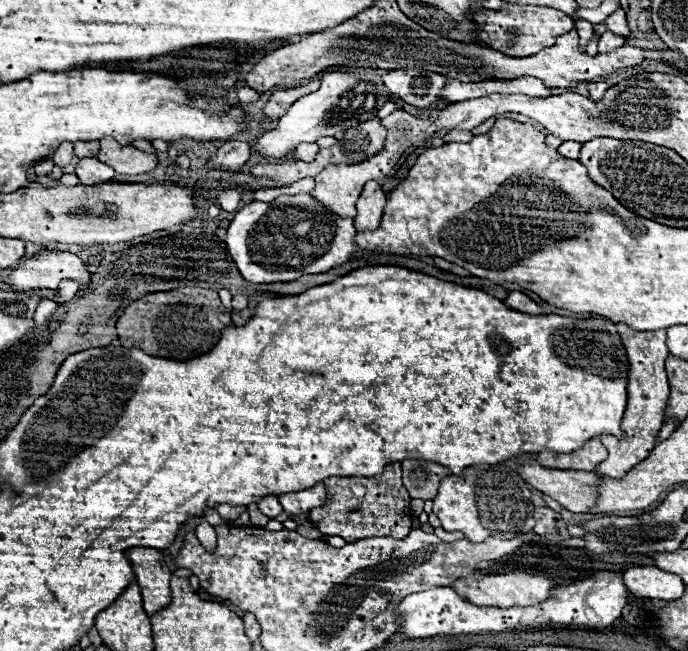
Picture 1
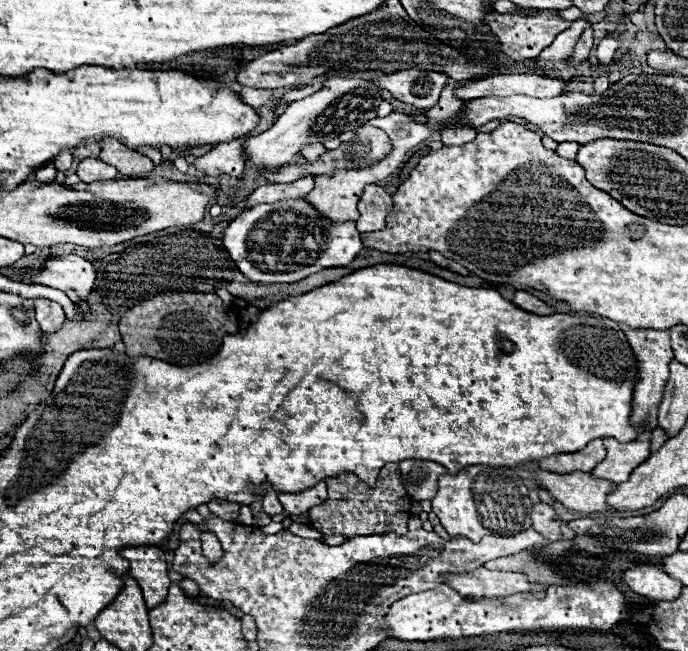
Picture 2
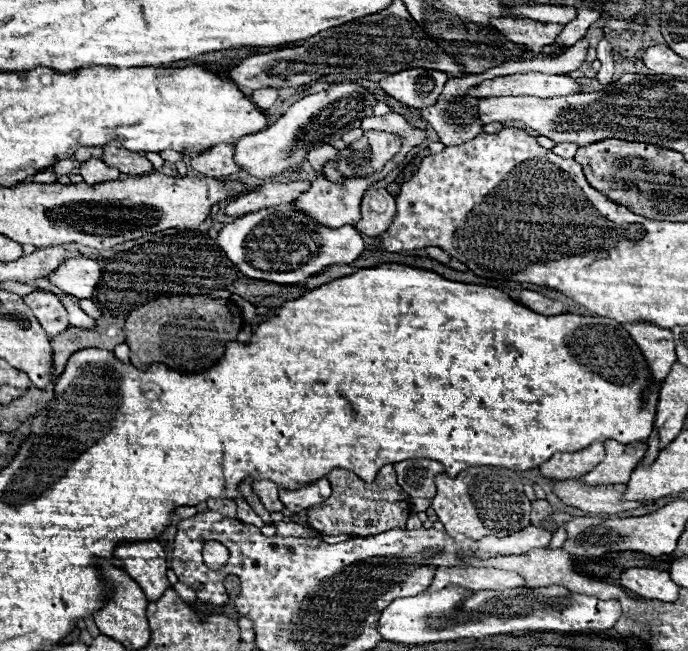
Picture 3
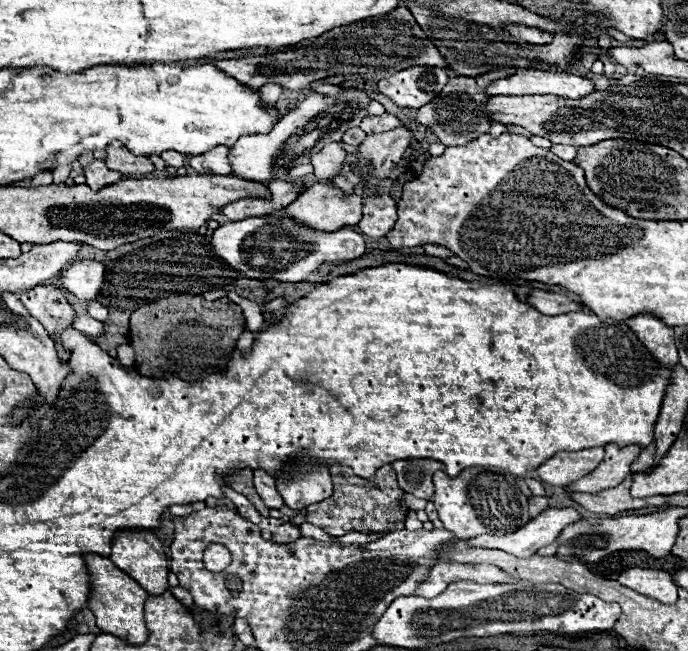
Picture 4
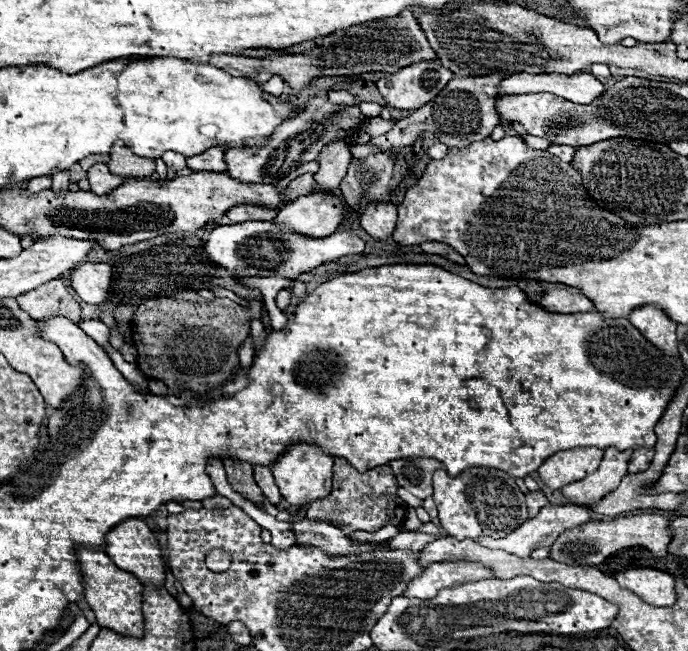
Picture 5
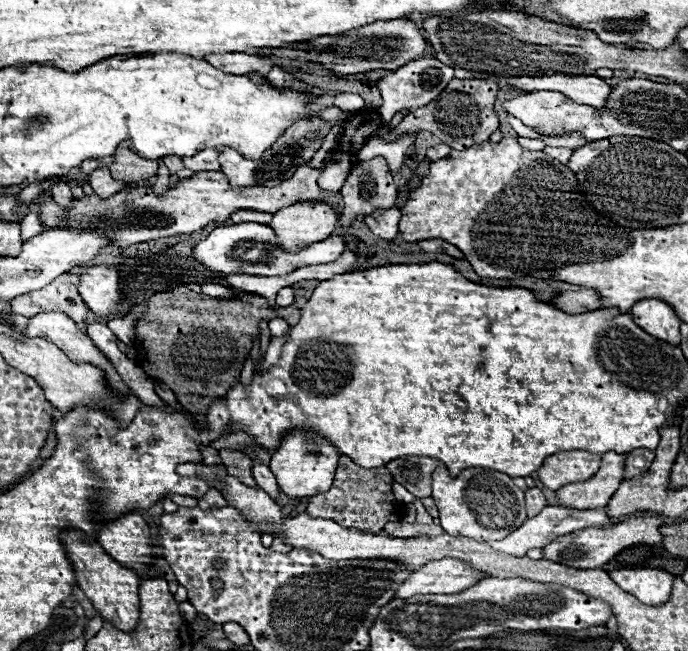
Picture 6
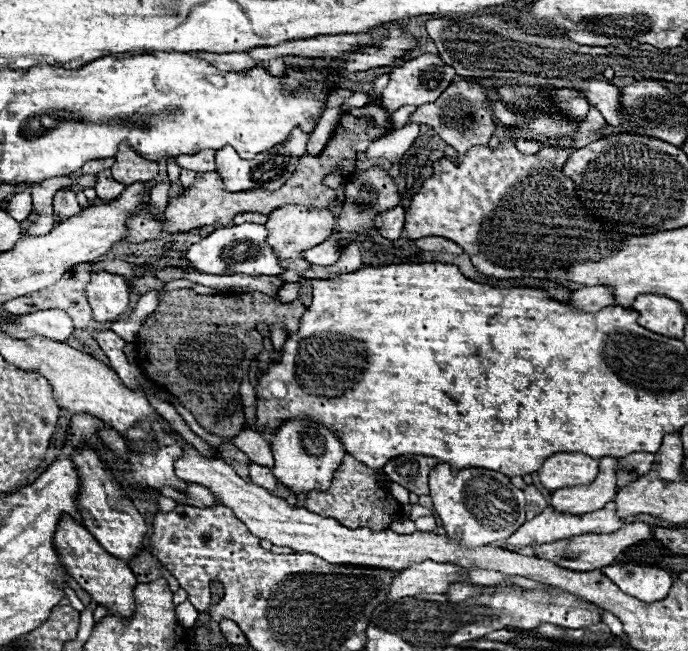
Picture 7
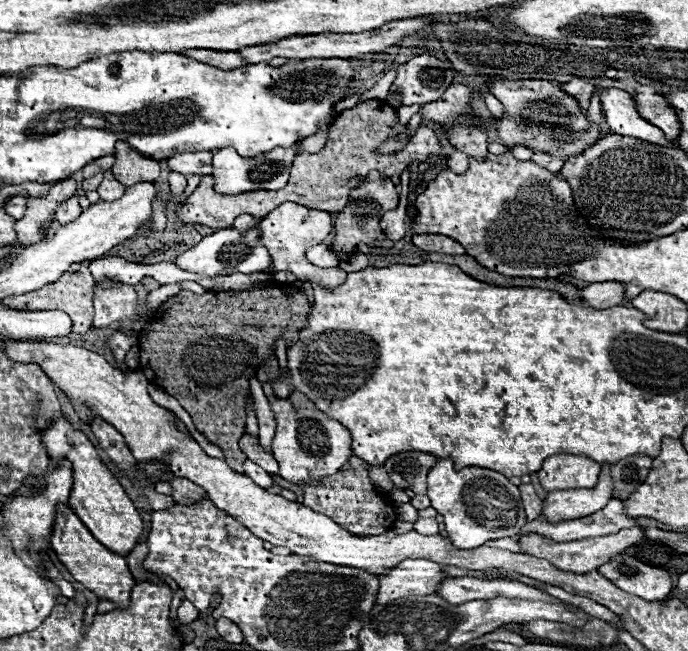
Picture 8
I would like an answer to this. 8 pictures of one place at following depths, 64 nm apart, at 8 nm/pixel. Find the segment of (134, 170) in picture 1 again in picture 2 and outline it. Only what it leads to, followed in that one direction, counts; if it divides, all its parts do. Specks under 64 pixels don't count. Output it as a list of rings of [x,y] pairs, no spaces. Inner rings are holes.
[[[114,138],[102,140],[100,146],[102,146],[100,160],[114,166],[122,176],[138,176],[142,172],[154,170],[154,162],[148,156],[122,146]]]

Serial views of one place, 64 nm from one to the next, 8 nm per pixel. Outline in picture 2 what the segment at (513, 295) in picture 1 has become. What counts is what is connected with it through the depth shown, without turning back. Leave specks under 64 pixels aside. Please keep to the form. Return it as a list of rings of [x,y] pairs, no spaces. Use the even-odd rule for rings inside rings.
[[[516,290],[514,298],[512,298],[512,304],[516,304],[518,308],[526,310],[526,312],[532,312],[532,314],[538,314],[538,316],[546,316],[546,314],[552,314],[554,310],[550,306],[546,306],[542,300],[538,300],[536,296],[524,292],[524,290]]]

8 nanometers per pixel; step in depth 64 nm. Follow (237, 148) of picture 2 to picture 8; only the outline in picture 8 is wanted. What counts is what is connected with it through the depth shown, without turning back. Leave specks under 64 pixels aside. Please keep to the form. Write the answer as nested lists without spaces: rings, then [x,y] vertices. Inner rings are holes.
[[[182,152],[168,158],[168,166],[184,176],[212,174],[212,152]]]

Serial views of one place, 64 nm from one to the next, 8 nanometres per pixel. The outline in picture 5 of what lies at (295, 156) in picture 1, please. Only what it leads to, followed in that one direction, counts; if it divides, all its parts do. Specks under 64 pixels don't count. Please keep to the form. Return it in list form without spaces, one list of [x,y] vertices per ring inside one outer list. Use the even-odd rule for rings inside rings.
[[[338,140],[332,144],[326,144],[322,152],[318,154],[318,172],[314,174],[314,180],[324,190],[336,190],[340,180],[346,176],[346,168],[350,164],[350,150],[348,144]]]

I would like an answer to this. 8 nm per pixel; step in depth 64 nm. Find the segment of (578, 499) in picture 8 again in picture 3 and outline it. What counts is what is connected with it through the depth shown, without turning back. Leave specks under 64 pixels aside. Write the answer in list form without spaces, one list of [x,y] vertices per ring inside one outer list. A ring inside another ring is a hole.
[[[604,442],[606,458],[590,470],[584,480],[586,484],[626,484],[630,480],[632,470],[644,458],[648,442],[632,442],[630,446],[622,446],[618,442]]]

